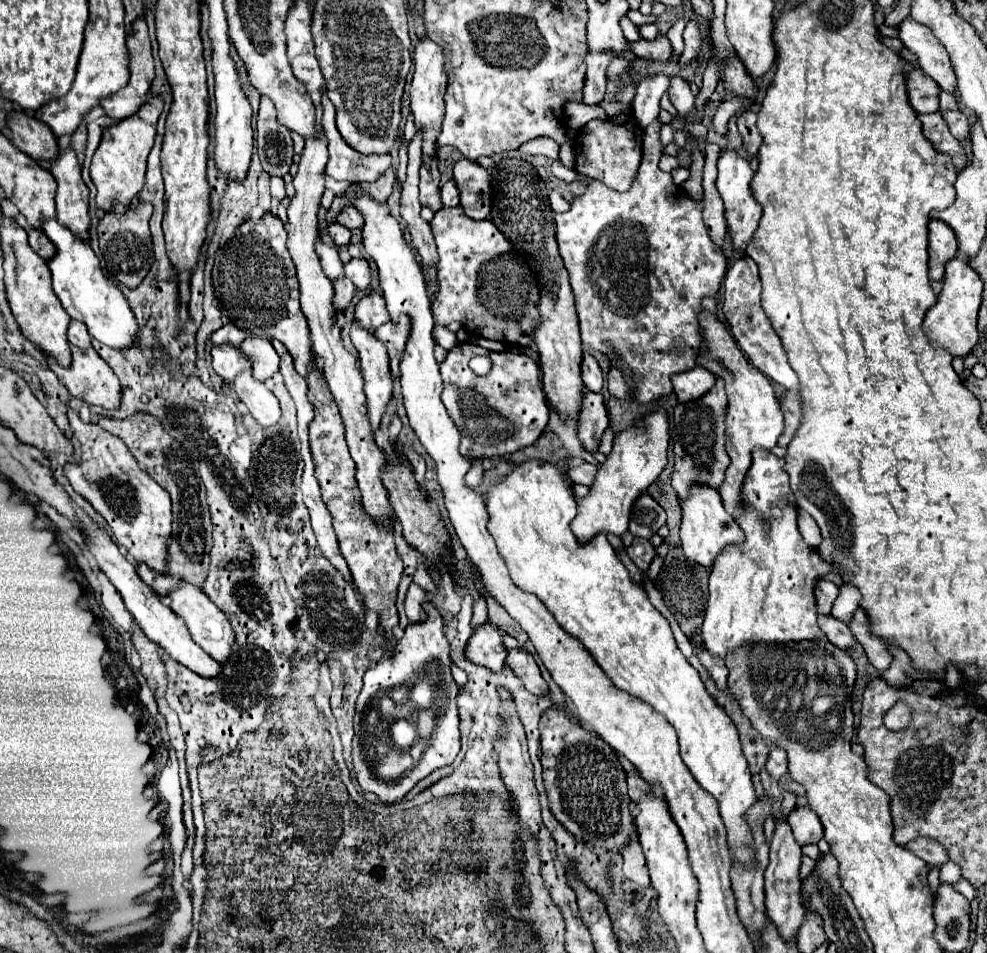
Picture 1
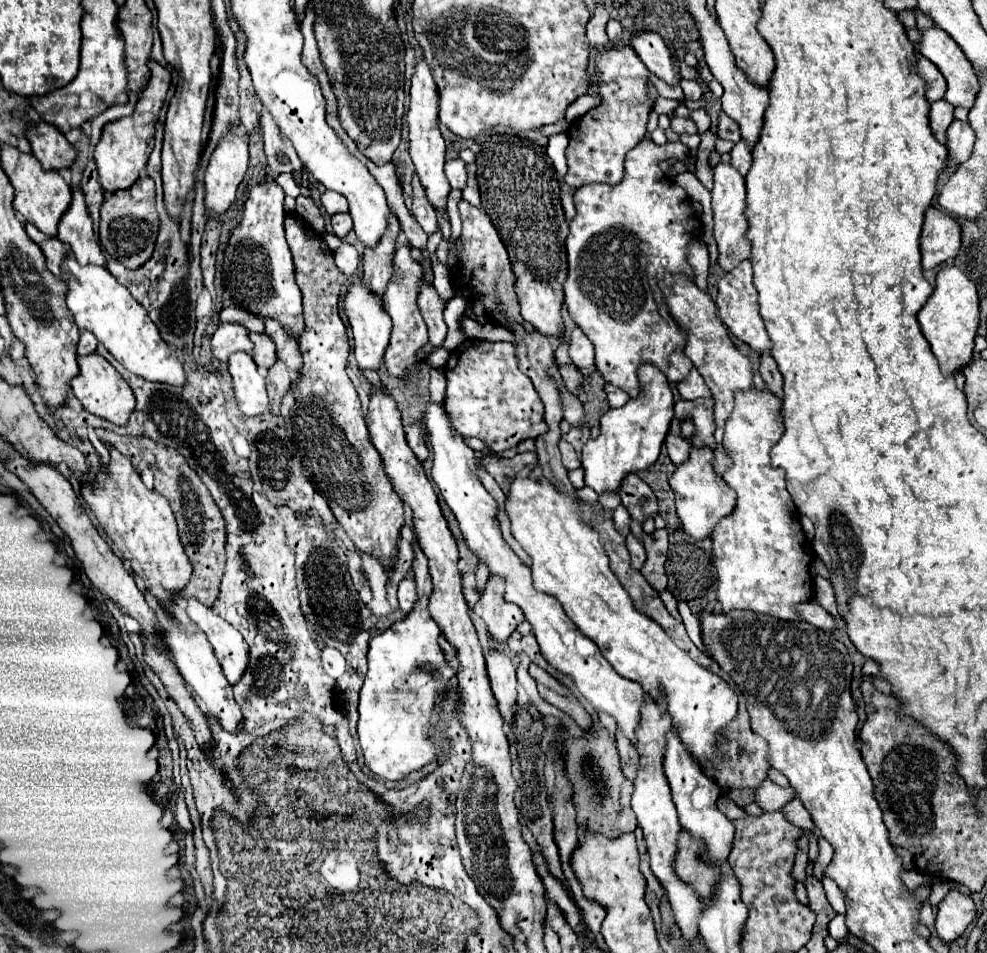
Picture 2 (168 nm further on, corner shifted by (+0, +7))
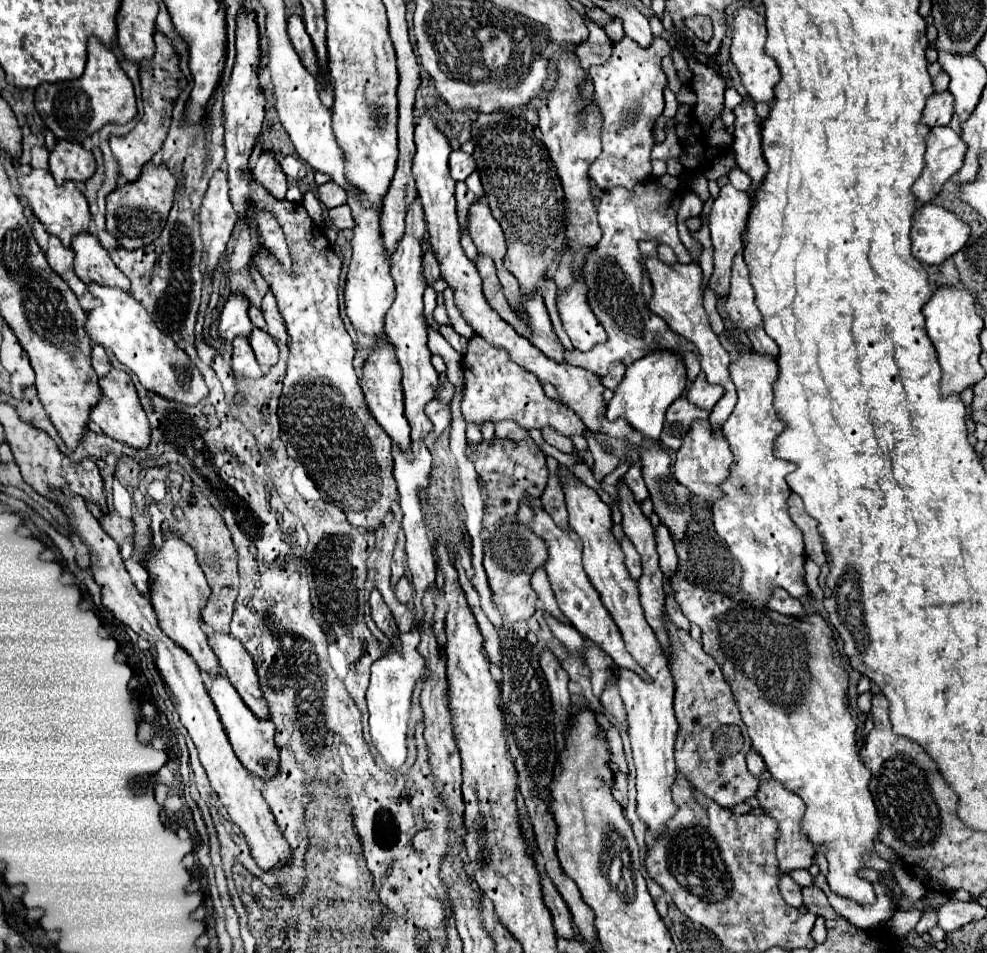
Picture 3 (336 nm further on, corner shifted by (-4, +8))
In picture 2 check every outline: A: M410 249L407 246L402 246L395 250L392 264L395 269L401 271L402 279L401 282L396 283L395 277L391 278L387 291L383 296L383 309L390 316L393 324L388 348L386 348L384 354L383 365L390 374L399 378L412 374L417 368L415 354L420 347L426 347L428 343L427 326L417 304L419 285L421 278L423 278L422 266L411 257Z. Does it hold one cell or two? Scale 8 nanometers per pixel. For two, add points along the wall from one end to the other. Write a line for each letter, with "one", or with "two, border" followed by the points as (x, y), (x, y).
A: one

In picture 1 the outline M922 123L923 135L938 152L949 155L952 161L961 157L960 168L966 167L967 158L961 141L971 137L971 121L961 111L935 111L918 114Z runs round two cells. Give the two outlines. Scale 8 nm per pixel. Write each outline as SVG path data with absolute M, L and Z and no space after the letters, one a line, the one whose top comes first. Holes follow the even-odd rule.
M940 110L935 113L918 114L922 123L923 135L928 142L933 144L933 147L938 152L949 155L952 161L956 162L956 157L961 157L960 168L966 167L967 158L964 149L960 142L950 133L948 123Z
M943 111L943 116L948 123L950 133L959 142L971 137L971 121L961 111Z

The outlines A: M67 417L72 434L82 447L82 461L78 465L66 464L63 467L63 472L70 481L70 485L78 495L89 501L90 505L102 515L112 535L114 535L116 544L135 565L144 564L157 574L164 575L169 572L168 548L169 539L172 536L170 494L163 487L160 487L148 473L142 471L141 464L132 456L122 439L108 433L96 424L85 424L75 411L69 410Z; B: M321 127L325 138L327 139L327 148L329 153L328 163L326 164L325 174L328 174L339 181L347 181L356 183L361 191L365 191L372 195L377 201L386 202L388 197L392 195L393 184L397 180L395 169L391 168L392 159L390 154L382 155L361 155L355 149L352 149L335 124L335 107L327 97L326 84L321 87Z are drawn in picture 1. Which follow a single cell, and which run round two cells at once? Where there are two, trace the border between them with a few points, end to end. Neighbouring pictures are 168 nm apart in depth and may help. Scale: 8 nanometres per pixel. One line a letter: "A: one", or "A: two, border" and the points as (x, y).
A: one
B: two, border (390, 168), (375, 181), (363, 181), (357, 184)

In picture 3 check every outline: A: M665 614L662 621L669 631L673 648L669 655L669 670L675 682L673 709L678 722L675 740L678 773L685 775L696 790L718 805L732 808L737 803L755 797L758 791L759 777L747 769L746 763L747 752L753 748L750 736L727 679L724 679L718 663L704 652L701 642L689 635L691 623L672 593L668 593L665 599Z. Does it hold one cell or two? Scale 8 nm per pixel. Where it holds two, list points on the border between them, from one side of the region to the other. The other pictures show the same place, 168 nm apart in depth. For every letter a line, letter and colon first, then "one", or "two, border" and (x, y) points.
A: two, border (666, 617), (681, 630), (688, 632)

